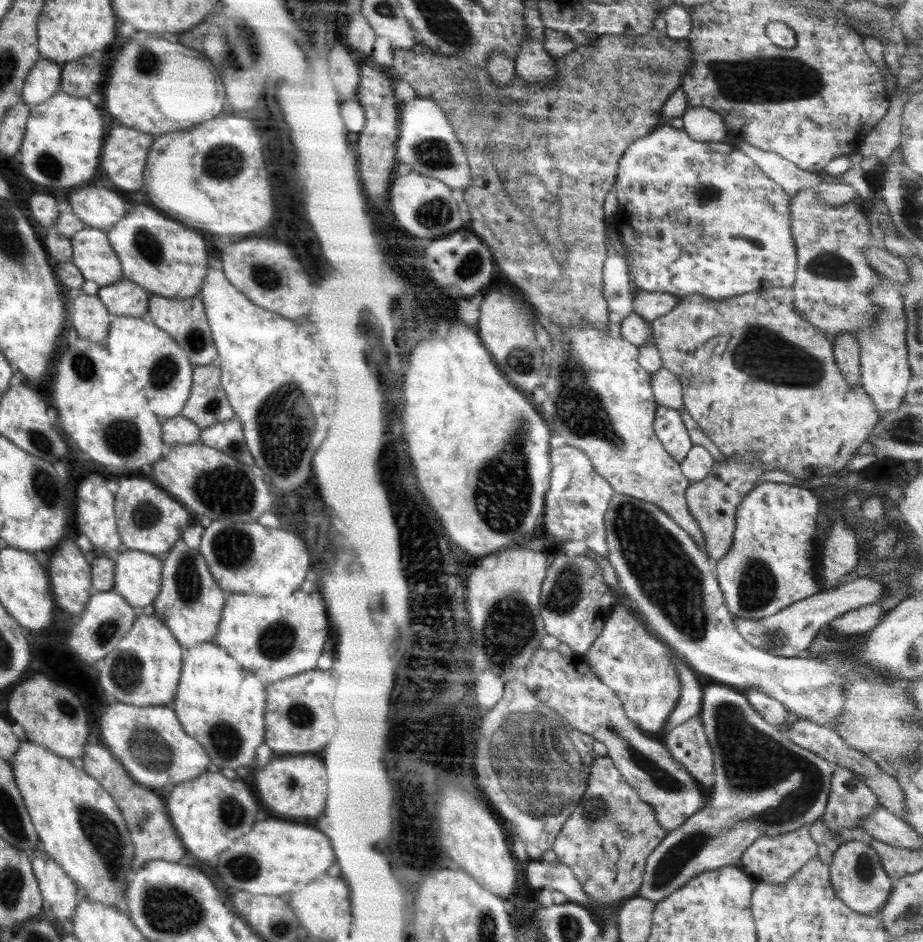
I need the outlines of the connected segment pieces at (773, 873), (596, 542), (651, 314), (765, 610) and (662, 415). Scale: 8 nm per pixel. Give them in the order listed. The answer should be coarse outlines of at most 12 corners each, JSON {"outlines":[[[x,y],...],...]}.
{"outlines":[[[810,824],[759,836],[737,865],[753,881],[784,884],[818,846]],[[551,448],[543,524],[607,558],[615,495],[579,448]],[[667,292],[633,294],[634,313],[652,322],[674,309]],[[761,482],[715,565],[733,616],[819,592],[820,502]],[[657,404],[653,427],[672,459],[693,444],[680,413]]]}

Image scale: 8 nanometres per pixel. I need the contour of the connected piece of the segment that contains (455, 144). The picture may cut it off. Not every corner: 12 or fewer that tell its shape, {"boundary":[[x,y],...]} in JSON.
{"boundary":[[429,98],[399,104],[397,162],[472,186],[461,140]]}

